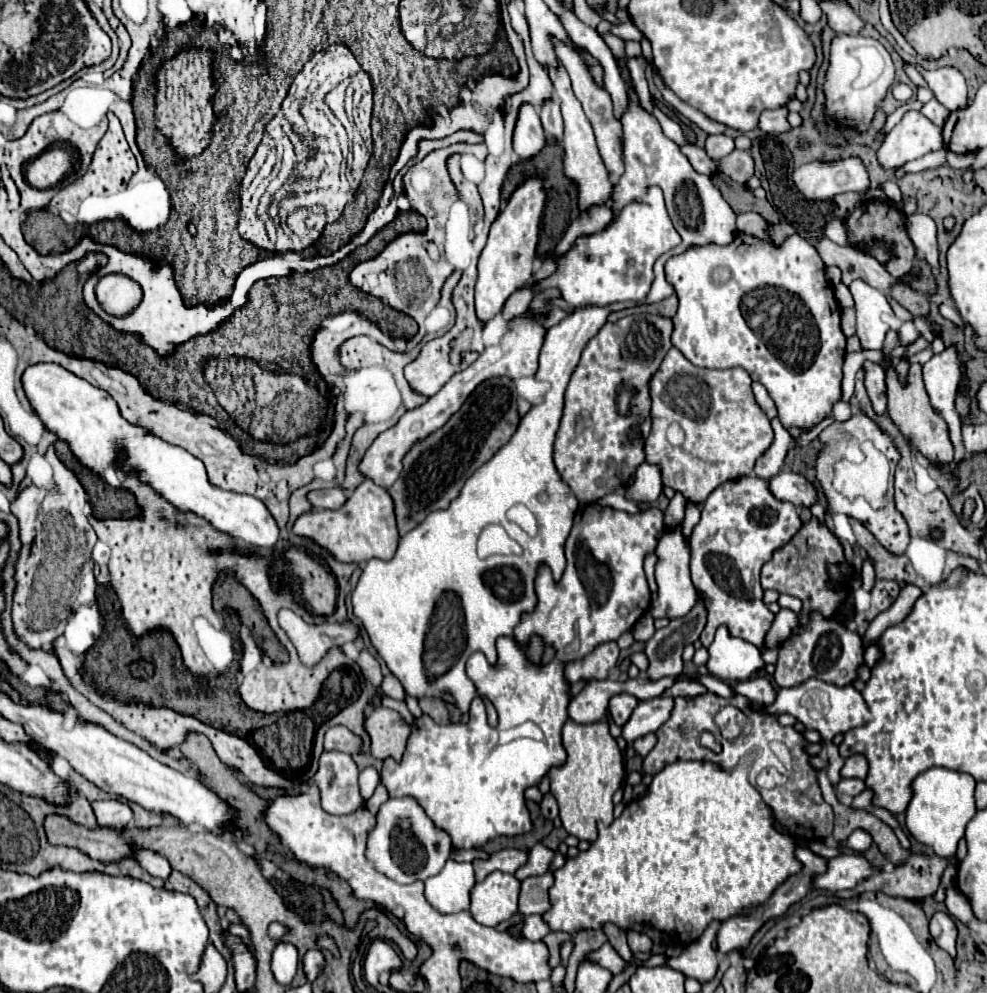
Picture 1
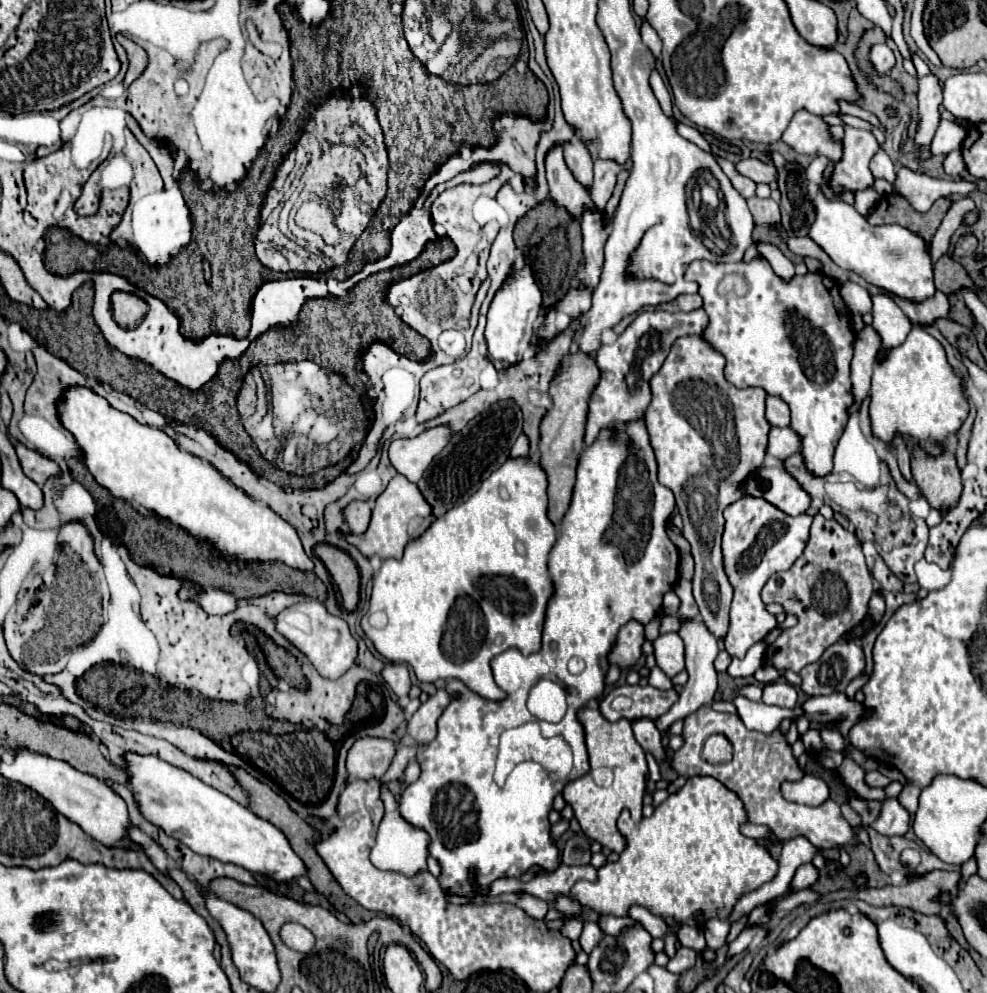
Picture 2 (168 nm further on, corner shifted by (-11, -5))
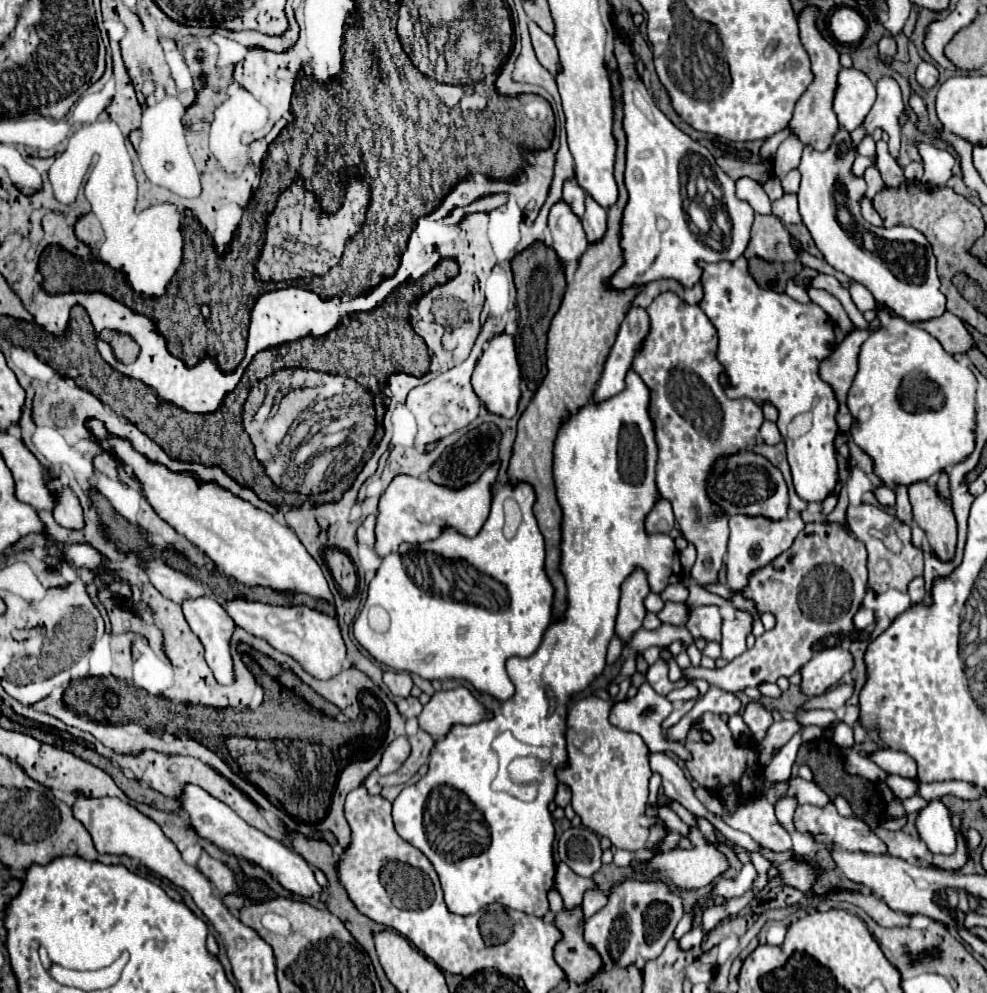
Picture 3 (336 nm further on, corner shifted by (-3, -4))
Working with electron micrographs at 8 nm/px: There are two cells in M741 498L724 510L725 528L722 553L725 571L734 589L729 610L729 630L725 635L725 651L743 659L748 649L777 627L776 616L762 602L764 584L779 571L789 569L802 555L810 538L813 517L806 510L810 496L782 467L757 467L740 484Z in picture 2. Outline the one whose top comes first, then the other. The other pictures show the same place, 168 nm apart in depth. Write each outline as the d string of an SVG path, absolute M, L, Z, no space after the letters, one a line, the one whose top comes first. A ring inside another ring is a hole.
M757 467L740 484L741 496L763 498L786 513L798 516L811 505L810 496L782 467Z
M741 496L723 512L725 528L722 553L725 571L734 589L729 610L729 630L725 635L725 651L733 658L743 659L748 649L777 627L776 616L767 611L762 602L764 584L779 571L789 569L802 555L810 538L813 517L807 513L786 515L763 498Z

